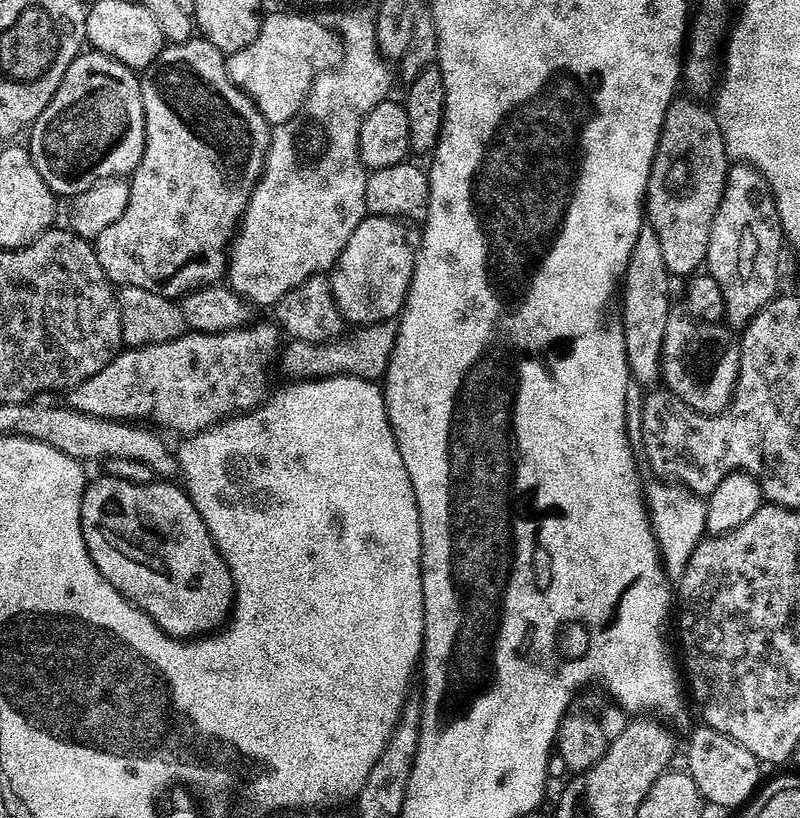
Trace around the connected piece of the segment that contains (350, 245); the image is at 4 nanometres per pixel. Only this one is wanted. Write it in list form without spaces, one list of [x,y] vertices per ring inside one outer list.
[[[374,215],[367,219],[364,228],[356,228],[349,234],[330,279],[332,296],[341,315],[349,321],[364,320],[360,322],[369,325],[387,321],[392,318],[388,316],[395,317],[401,311],[414,256],[408,253],[408,232],[399,219]]]

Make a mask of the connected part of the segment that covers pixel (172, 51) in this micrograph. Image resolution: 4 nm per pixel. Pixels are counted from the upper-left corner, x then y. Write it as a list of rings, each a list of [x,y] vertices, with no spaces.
[[[198,36],[198,39],[190,38],[165,47],[162,54],[163,63],[168,66],[187,66],[197,79],[203,81],[209,88],[217,92],[232,108],[236,116],[245,124],[245,131],[249,141],[248,162],[245,168],[245,179],[257,183],[262,177],[264,166],[271,146],[272,125],[267,118],[258,110],[258,106],[228,77],[226,54],[220,48],[214,46],[206,38]]]

